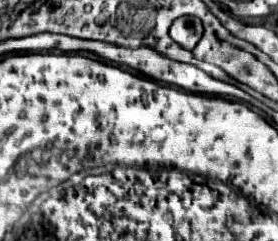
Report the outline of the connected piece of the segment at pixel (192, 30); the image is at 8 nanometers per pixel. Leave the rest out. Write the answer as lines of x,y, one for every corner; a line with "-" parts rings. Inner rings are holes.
179,17
171,25
169,35
175,43
179,43
181,47
191,51
191,49
195,49
195,45
199,43
199,39
203,35
201,19
197,19
197,17

